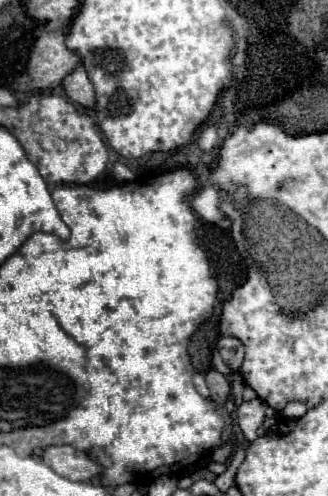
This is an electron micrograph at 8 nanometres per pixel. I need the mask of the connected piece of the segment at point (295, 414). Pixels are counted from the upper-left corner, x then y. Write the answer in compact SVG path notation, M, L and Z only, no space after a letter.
M290 402L282 412L280 412L280 416L282 418L300 418L300 416L304 416L306 414L306 406L302 404L302 402Z

